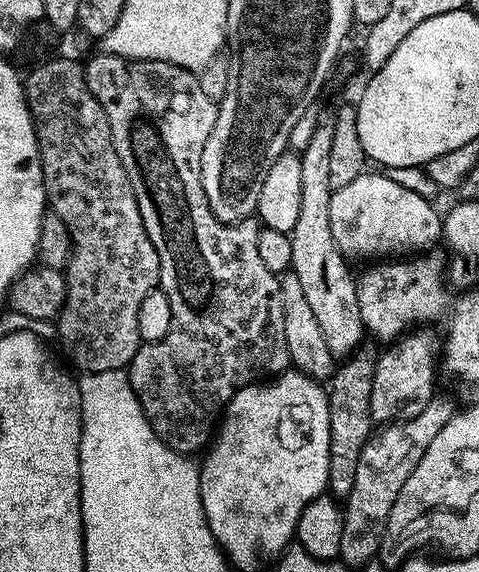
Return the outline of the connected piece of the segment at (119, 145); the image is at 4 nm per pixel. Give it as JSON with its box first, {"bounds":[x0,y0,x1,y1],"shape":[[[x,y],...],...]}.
{"bounds":[83,53,291,456],"shape":[[[100,53],[85,63],[83,76],[89,85],[89,93],[93,93],[93,97],[97,97],[101,109],[105,109],[105,117],[109,121],[113,145],[117,149],[117,157],[121,157],[121,165],[125,165],[129,185],[133,185],[133,193],[137,197],[137,209],[141,213],[145,233],[149,233],[149,241],[153,241],[153,249],[157,249],[159,287],[169,297],[169,309],[173,309],[173,321],[169,333],[161,341],[143,343],[140,346],[139,352],[131,358],[131,362],[126,368],[127,379],[131,383],[133,393],[137,397],[149,425],[155,431],[155,436],[169,449],[190,456],[195,453],[191,451],[200,450],[199,452],[202,452],[208,446],[213,435],[213,428],[217,423],[217,416],[235,394],[243,387],[248,387],[250,383],[258,383],[288,370],[291,357],[285,341],[280,276],[273,274],[265,265],[265,261],[261,261],[261,253],[257,250],[257,237],[261,227],[254,218],[246,219],[240,223],[222,223],[217,221],[217,217],[213,217],[213,213],[209,209],[209,201],[205,197],[205,189],[201,185],[201,153],[205,149],[205,141],[209,141],[209,133],[213,133],[213,125],[217,121],[219,109],[216,100],[205,97],[205,92],[201,90],[199,84],[198,74],[160,59],[126,59],[120,55]]]}

